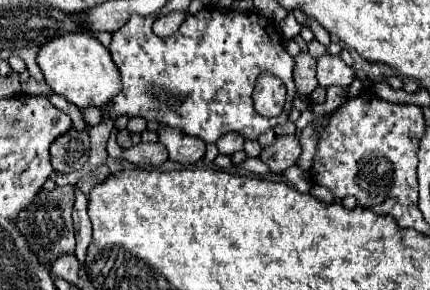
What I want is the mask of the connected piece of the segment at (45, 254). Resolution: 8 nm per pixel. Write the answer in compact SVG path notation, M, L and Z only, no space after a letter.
M66 185L66 187L54 187L52 191L40 191L36 199L18 213L18 219L16 219L18 231L26 237L28 247L38 257L38 263L48 269L58 257L72 255L76 249L72 207L74 207L74 187Z

